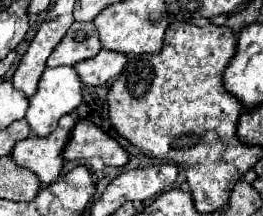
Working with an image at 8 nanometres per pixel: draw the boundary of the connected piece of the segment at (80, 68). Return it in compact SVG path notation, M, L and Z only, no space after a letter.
M102 49L94 59L76 63L74 69L84 85L106 85L114 75L118 75L126 65L126 55Z

